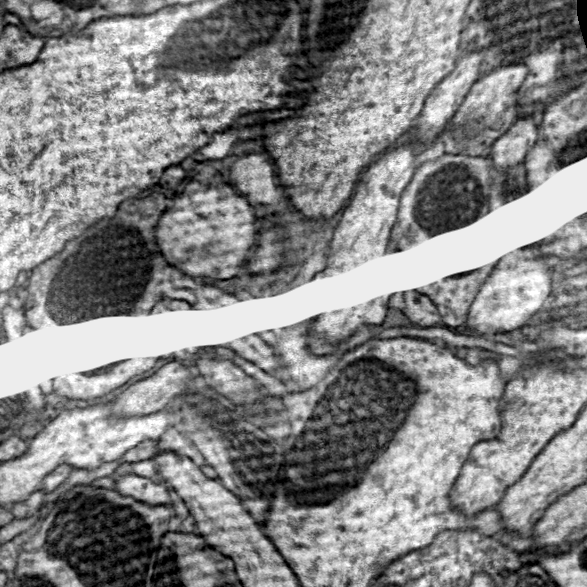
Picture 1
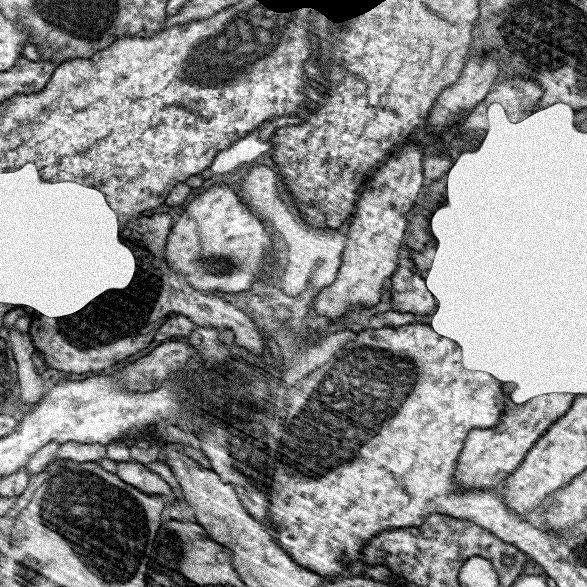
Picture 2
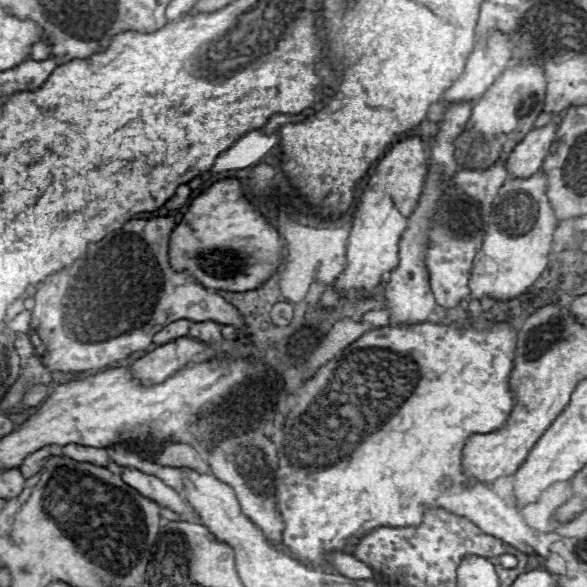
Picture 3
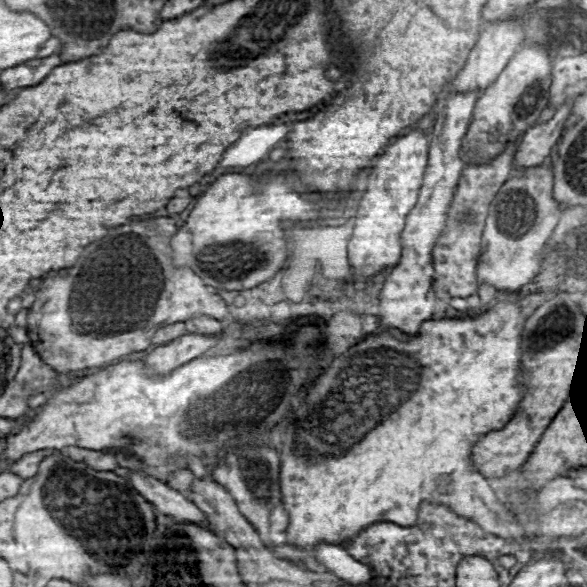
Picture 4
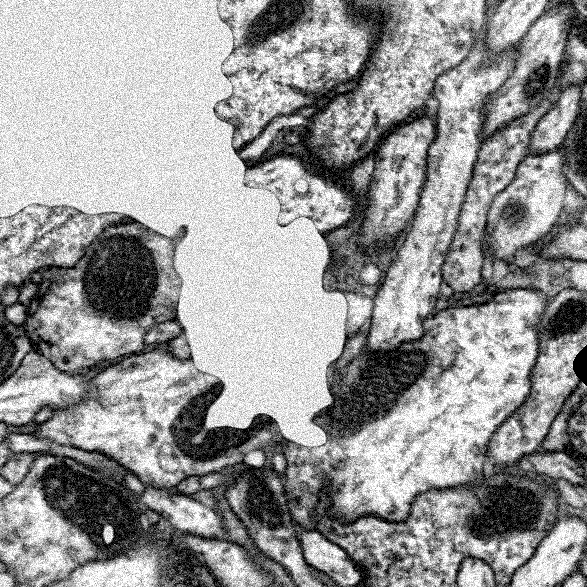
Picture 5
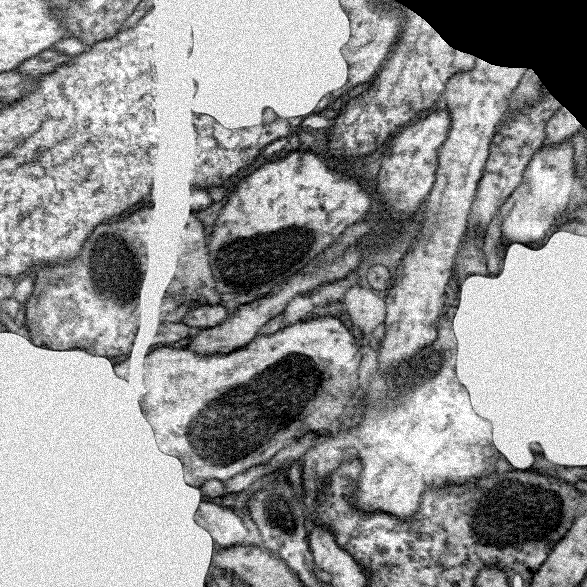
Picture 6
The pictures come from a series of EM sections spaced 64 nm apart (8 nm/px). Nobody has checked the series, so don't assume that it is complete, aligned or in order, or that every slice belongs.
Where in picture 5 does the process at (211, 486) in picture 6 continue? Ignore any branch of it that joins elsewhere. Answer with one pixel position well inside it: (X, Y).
(192, 485)

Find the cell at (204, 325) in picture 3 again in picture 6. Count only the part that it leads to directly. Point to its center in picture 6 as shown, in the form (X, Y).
(206, 316)

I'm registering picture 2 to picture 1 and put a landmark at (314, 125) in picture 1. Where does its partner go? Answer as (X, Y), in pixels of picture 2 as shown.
(317, 133)

